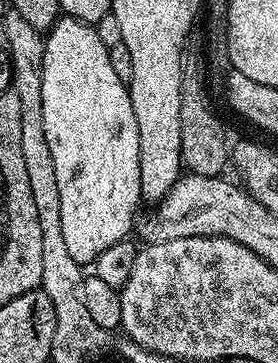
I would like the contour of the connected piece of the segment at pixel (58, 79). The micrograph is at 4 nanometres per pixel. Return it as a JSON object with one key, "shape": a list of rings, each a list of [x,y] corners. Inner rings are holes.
{"shape":[[[60,16],[53,28],[48,29],[43,43],[43,74],[41,75],[41,115],[45,123],[45,143],[49,145],[49,155],[53,157],[53,168],[57,171],[57,191],[61,191],[61,232],[65,238],[65,248],[81,267],[92,264],[103,251],[128,236],[135,212],[141,206],[141,167],[139,166],[139,136],[137,135],[137,115],[133,115],[131,90],[121,83],[113,71],[111,51],[101,43],[94,27],[78,21],[76,17]]]}

